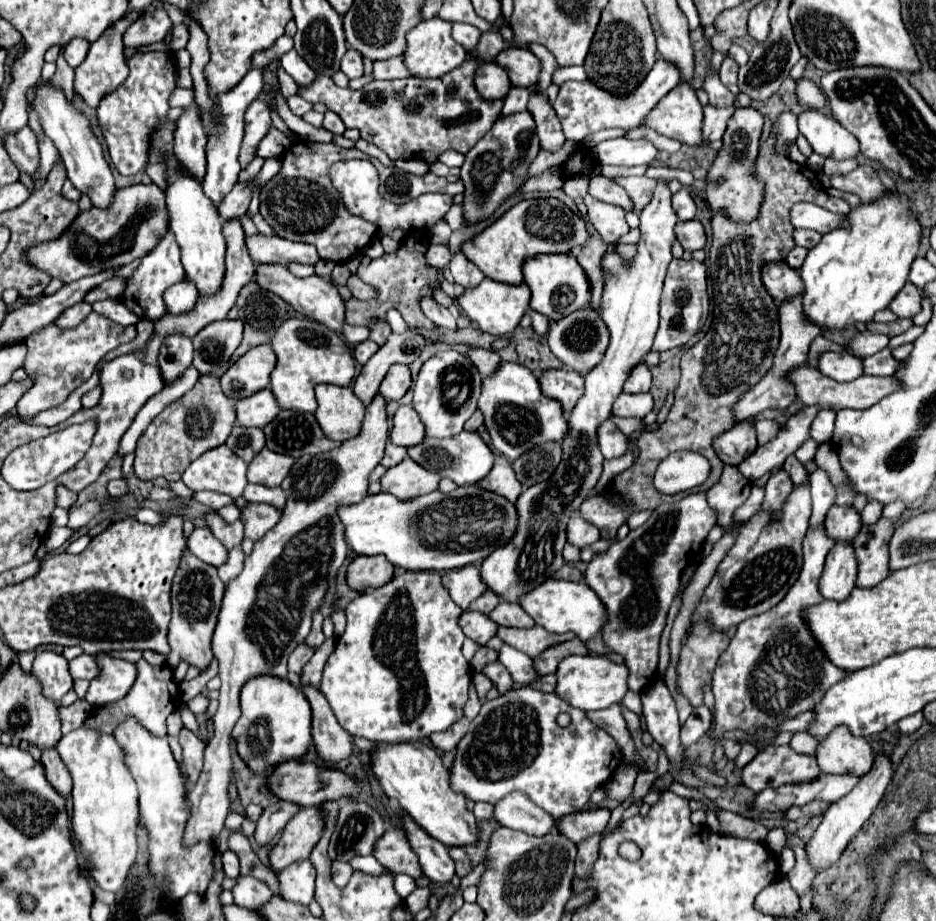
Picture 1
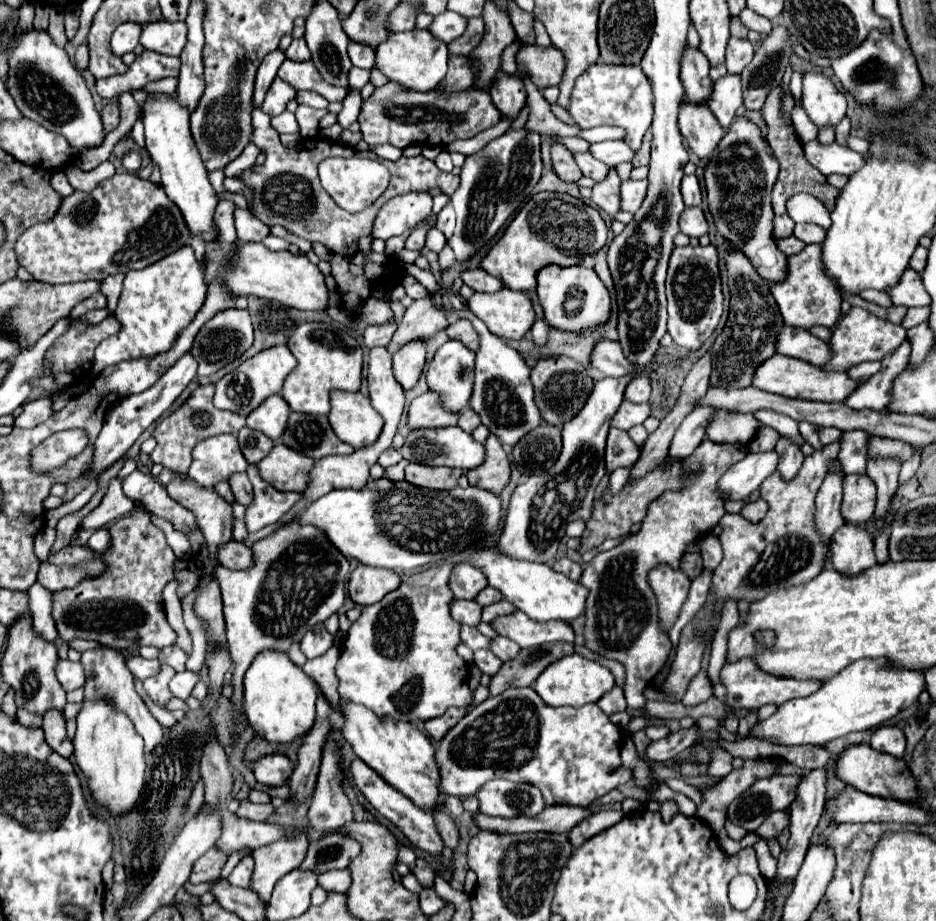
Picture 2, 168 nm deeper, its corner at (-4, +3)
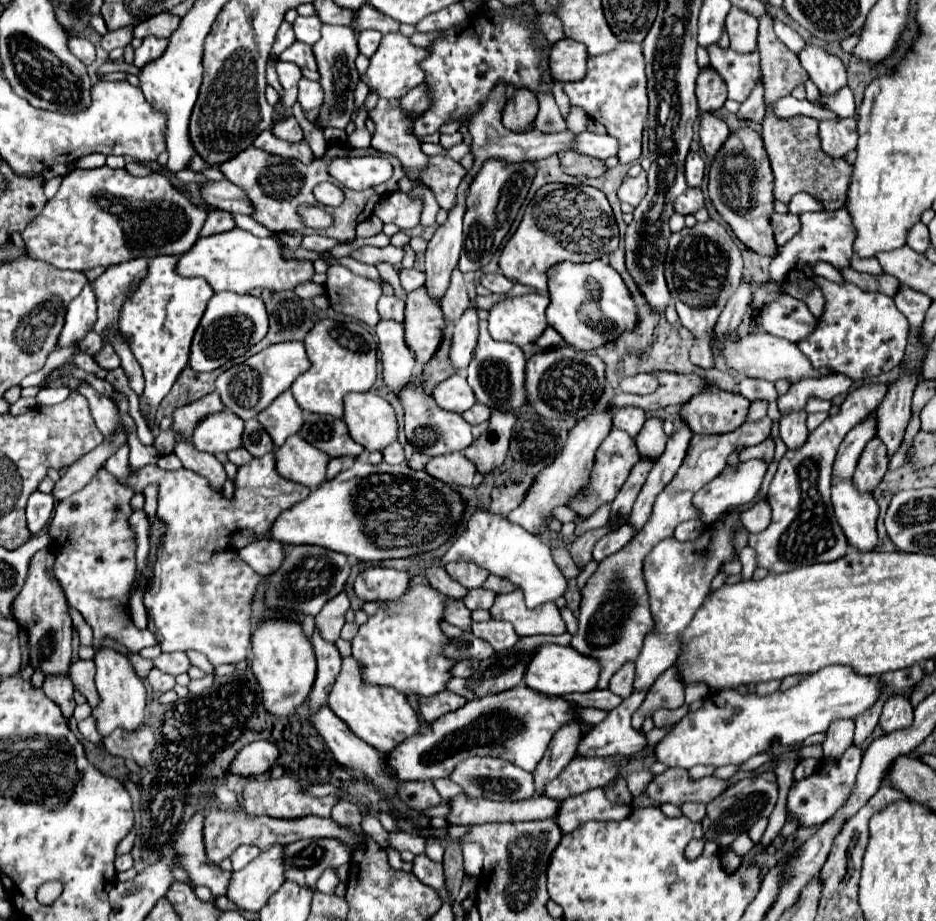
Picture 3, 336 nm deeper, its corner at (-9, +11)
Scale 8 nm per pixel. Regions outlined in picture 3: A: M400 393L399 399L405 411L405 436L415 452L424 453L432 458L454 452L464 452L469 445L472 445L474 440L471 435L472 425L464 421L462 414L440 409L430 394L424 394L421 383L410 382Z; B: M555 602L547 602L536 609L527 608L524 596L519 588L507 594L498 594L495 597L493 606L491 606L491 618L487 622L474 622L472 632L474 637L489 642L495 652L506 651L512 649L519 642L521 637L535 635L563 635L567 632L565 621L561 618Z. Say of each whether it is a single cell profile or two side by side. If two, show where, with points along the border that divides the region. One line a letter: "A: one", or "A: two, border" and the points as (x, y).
A: one
B: two, border (492, 618), (507, 621), (519, 638)

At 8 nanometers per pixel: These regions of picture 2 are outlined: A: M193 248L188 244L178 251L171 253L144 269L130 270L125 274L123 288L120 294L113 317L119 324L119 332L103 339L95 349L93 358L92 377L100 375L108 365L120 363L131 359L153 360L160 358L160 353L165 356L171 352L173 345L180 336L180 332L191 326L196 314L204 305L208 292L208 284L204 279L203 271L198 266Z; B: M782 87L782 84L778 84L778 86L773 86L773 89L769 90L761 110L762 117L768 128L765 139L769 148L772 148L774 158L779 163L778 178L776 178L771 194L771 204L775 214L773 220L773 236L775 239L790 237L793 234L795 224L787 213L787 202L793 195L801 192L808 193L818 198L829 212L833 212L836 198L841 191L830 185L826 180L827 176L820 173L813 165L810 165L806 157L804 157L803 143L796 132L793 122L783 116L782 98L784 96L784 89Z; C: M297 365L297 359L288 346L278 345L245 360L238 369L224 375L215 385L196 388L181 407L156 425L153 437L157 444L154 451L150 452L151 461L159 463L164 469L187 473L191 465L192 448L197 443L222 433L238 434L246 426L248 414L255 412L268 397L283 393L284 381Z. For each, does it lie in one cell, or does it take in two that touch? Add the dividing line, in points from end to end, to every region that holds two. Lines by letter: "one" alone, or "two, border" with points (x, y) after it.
A: one
B: one
C: two, border (215, 385), (212, 403), (220, 409), (237, 412), (245, 418)

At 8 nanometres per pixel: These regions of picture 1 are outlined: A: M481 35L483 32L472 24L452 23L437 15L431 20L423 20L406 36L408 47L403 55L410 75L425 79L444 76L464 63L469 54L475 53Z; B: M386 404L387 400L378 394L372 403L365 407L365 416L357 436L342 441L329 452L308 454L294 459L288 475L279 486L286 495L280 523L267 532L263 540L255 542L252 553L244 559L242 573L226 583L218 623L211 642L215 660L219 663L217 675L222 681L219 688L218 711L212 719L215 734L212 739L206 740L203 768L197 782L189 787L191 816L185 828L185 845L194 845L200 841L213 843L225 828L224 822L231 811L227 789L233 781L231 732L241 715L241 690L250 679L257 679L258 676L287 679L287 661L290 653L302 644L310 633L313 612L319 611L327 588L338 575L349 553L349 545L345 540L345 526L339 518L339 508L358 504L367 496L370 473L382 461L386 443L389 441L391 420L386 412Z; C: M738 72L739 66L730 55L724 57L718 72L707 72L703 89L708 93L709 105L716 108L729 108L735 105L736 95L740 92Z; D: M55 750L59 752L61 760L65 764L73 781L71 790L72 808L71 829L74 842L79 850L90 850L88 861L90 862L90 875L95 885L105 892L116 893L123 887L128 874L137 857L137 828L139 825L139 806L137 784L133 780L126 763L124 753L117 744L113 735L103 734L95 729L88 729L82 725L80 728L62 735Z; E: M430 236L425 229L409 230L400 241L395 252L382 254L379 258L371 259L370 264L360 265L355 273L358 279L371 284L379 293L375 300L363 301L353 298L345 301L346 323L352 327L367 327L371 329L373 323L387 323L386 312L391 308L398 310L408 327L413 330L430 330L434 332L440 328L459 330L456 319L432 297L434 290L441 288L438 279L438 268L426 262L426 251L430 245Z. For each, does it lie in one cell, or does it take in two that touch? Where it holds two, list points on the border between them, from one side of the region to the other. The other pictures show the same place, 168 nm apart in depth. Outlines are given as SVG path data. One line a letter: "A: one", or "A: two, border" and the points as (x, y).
A: two, border (453, 23), (451, 35), (470, 53)
B: one
C: two, border (718, 72), (720, 82), (735, 95)
D: one
E: two, border (431, 298), (425, 298), (420, 303), (420, 306), (423, 313), (439, 326)

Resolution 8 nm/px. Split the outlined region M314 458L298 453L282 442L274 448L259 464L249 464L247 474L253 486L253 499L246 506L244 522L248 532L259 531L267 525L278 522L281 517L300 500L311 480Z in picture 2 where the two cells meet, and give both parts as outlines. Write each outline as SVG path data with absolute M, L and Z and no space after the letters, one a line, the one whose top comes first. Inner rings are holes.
M276 442L257 467L262 480L276 490L303 495L311 480L314 462L313 457L298 453L282 442Z
M257 464L247 468L253 486L253 499L246 506L244 522L248 532L259 531L267 525L278 522L281 517L301 498L300 493L276 490L260 477Z

